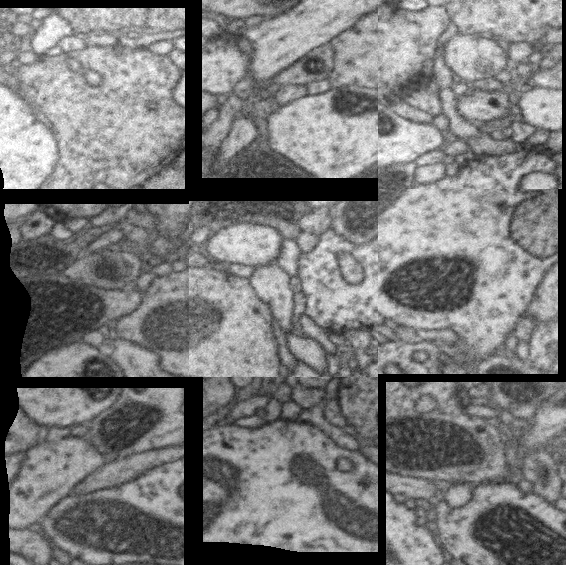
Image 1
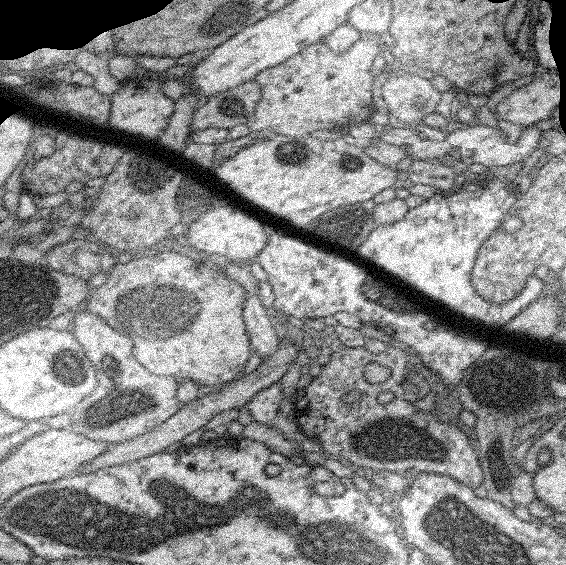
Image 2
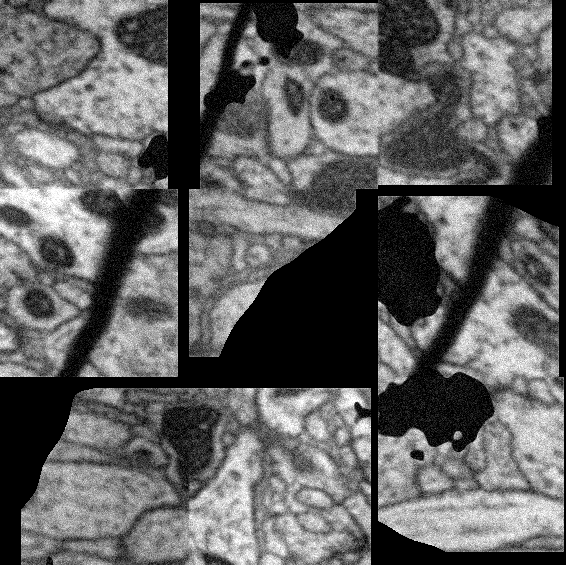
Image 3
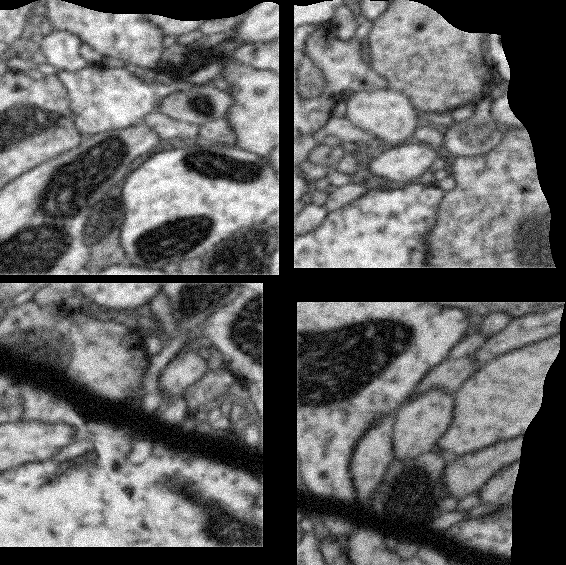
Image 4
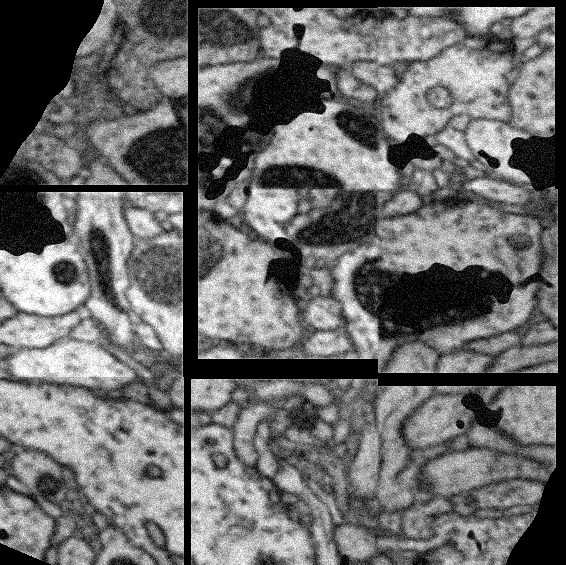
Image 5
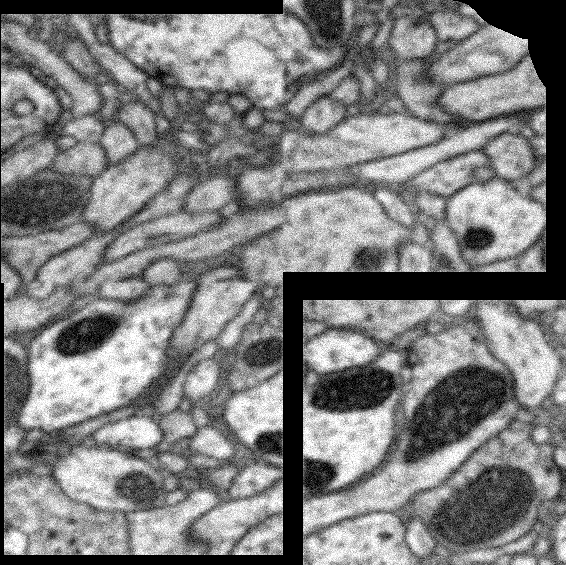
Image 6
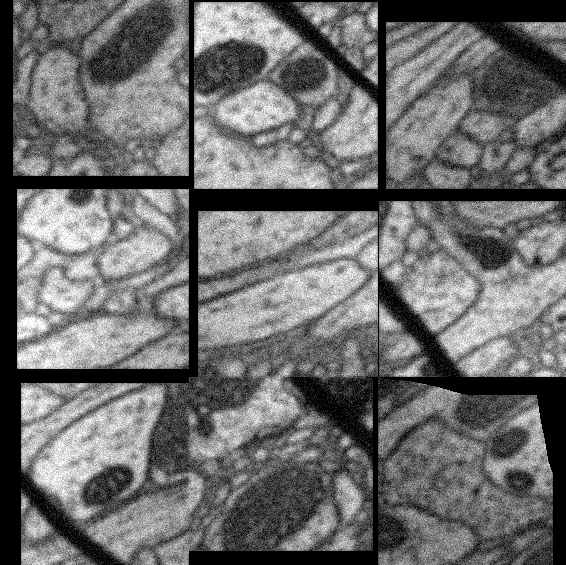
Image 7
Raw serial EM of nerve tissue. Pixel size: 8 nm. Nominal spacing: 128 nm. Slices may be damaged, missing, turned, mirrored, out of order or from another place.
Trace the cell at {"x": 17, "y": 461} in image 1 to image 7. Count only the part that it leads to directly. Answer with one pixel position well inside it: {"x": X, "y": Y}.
{"x": 144, "y": 248}

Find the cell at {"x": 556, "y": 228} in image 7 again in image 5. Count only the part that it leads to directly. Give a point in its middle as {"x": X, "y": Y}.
{"x": 476, "y": 71}

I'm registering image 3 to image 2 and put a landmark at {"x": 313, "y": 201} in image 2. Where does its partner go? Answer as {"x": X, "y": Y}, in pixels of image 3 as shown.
{"x": 61, "y": 205}

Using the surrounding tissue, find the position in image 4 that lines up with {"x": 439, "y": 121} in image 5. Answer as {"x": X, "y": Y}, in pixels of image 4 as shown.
{"x": 312, "y": 116}

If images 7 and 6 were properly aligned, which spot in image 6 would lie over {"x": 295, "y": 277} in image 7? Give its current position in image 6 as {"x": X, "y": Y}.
{"x": 280, "y": 201}

